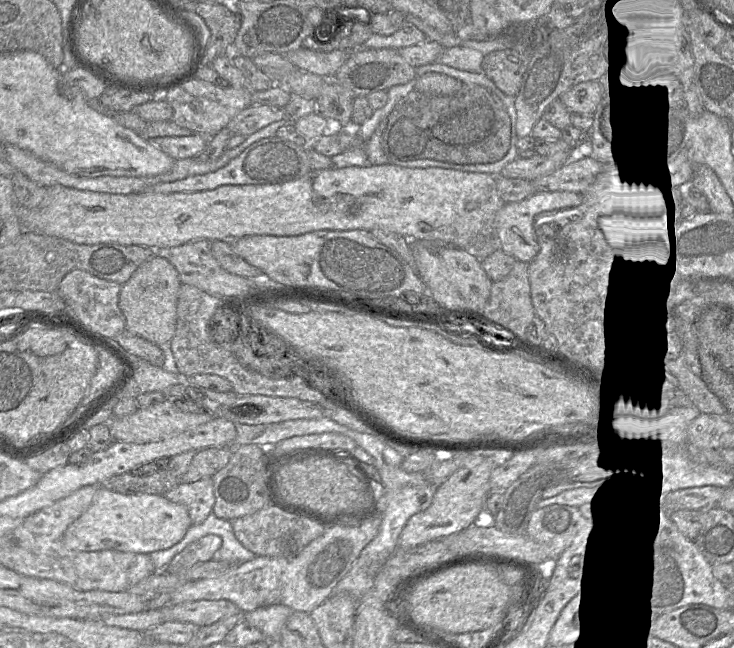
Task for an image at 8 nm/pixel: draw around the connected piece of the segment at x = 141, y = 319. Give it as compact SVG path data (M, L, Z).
M154 256L134 272L119 294L119 308L124 315L126 332L159 346L167 346L174 336L177 321L177 300L181 286L179 274L166 259Z

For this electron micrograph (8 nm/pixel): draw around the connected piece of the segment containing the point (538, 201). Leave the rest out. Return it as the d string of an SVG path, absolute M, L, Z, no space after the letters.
M557 191L535 192L522 201L505 204L496 213L494 218L494 229L499 238L501 249L516 260L529 264L540 250L535 233L535 221L545 214L575 208L581 202L582 194L569 191Z

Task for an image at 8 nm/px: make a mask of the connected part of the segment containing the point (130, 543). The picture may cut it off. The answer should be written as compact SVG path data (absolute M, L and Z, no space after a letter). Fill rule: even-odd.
M102 486L95 494L90 507L66 529L63 543L70 550L82 552L117 550L150 554L177 544L191 526L192 521L187 508L182 504L171 502L164 495L124 495Z

